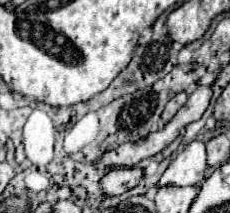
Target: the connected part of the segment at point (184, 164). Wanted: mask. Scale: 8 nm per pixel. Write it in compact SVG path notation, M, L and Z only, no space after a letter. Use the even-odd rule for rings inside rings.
M191 141L183 151L171 161L171 165L161 175L159 187L163 185L199 185L207 171L207 151L203 141Z

